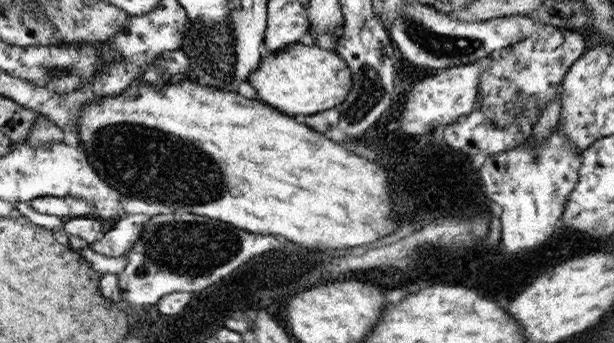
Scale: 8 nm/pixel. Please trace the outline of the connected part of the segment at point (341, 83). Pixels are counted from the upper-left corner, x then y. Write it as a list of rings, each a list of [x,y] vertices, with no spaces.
[[[296,43],[269,53],[268,57],[260,62],[260,68],[251,74],[251,85],[257,91],[260,101],[280,110],[283,114],[295,117],[296,115],[314,115],[344,103],[352,89],[353,79],[345,59],[340,57],[333,48],[316,43],[312,46]]]

